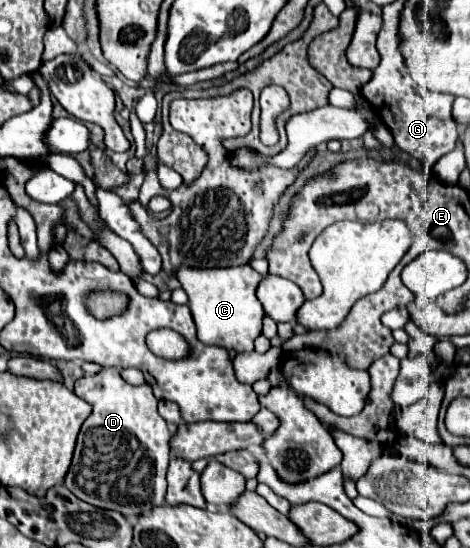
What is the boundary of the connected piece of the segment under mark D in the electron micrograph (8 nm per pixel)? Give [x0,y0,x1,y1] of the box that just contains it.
[64,368,172,520]

